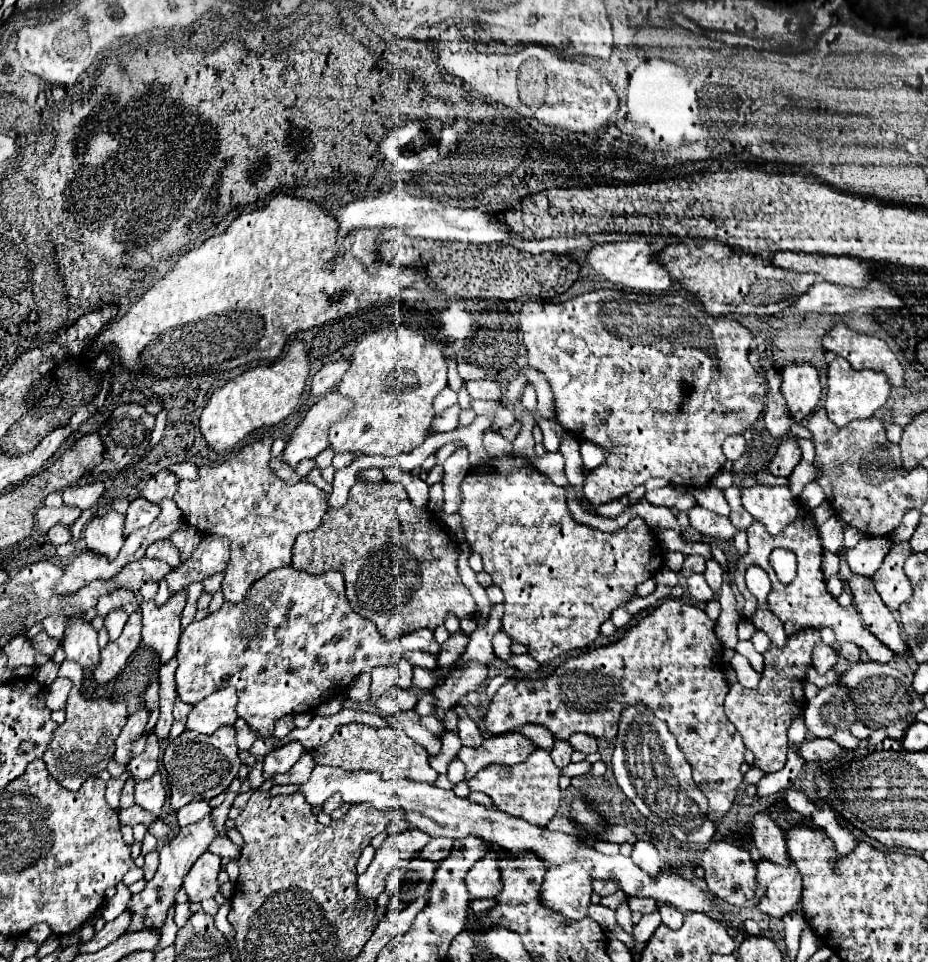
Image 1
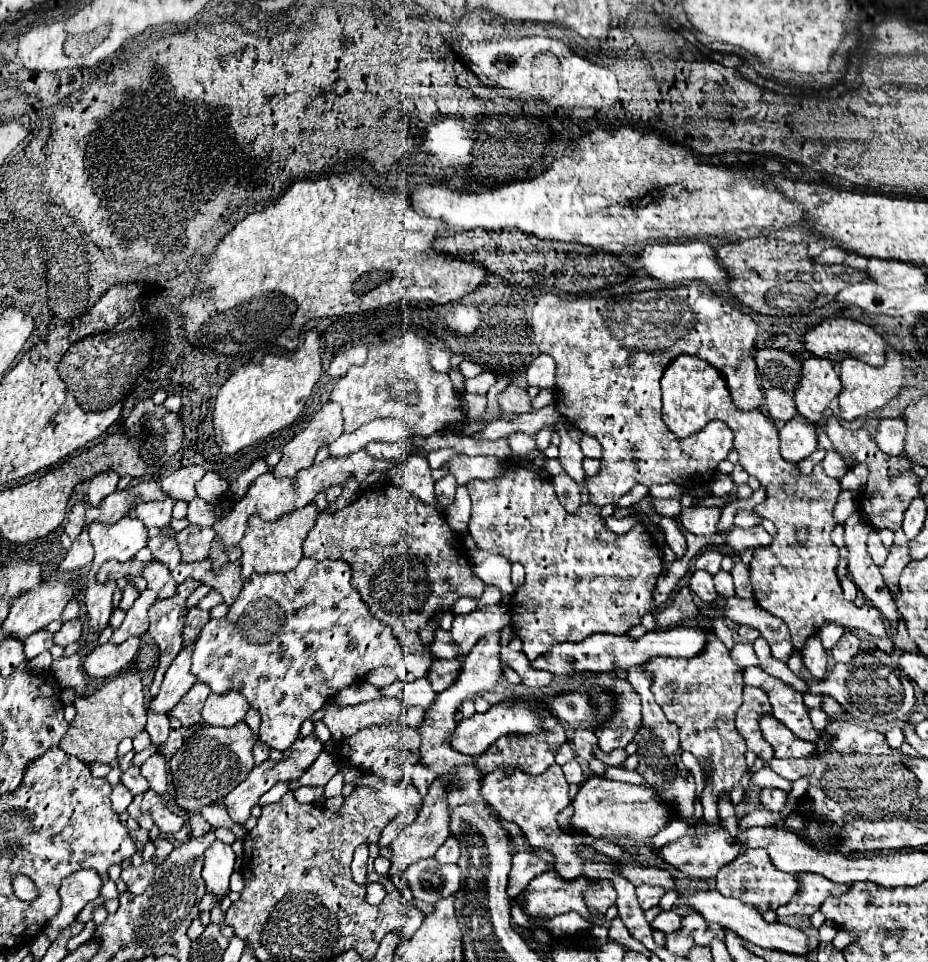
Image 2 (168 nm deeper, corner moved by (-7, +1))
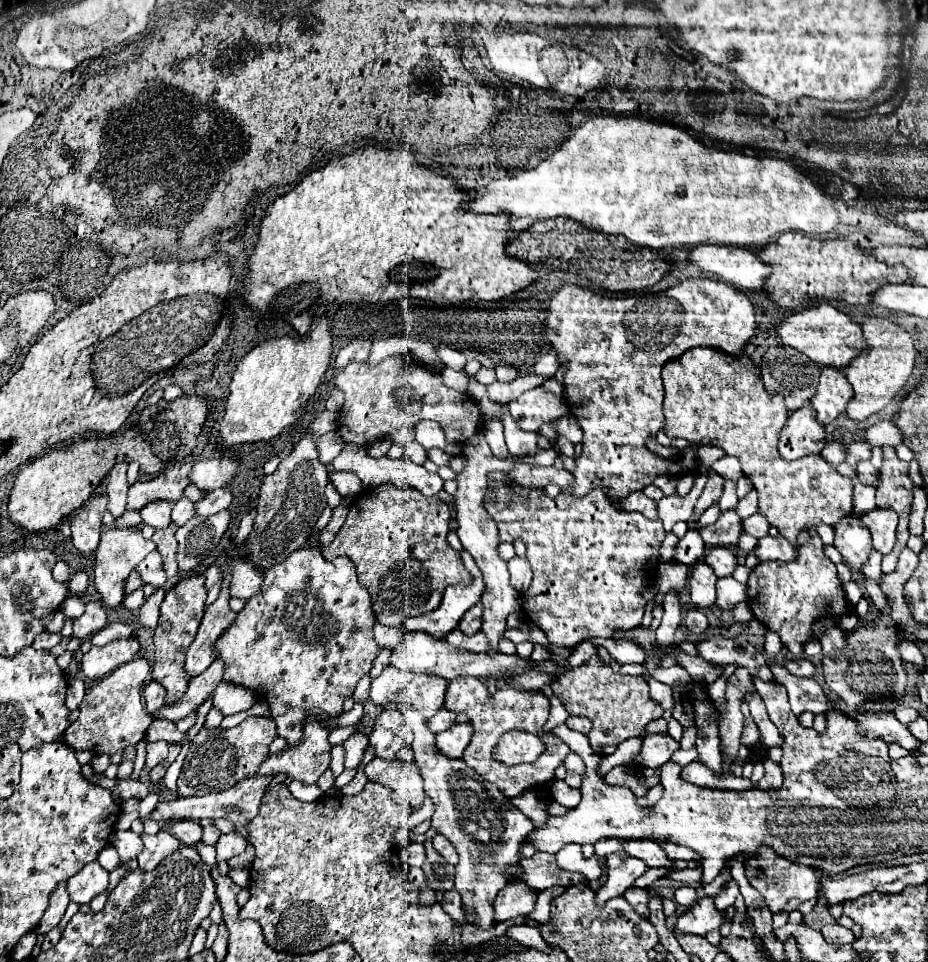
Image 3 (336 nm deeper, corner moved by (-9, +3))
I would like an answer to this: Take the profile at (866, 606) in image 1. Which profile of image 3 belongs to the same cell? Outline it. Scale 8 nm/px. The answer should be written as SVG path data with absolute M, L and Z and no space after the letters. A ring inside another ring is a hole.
M846 516L834 526L834 548L842 554L848 566L860 570L872 552L872 540L858 518Z

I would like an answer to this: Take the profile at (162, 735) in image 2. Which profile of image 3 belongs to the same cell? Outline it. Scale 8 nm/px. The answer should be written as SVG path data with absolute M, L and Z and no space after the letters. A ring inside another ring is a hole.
M150 680L144 688L144 700L146 700L146 710L150 714L154 714L158 708L164 706L164 696L166 696L166 690L162 684L158 684L156 680Z

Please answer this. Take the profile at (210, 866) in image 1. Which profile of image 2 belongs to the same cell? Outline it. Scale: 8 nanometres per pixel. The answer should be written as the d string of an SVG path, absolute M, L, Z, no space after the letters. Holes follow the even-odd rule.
M216 840L208 850L204 858L204 868L202 868L202 880L206 884L206 892L214 894L218 898L226 896L228 892L228 880L234 870L234 852L230 844L224 844Z

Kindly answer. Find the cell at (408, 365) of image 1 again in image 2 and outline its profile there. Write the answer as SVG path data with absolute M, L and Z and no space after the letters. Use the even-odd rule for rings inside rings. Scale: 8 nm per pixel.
M405 330L382 342L378 348L372 348L362 366L352 366L348 370L348 374L336 382L330 394L330 400L336 400L342 406L344 432L354 432L362 424L376 418L400 420L422 438L432 436L446 424L460 428L464 422L460 398L454 396L448 374L440 374L430 366L428 348L430 342L426 336Z

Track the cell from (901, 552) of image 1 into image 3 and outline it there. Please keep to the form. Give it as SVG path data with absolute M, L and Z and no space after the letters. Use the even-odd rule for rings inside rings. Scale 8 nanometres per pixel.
M884 446L884 466L880 470L880 488L876 492L876 506L896 510L900 518L896 543L893 550L883 556L881 570L883 574L894 572L898 557L908 540L908 514L912 504L912 480L908 478L908 464L898 460L896 452L890 446Z

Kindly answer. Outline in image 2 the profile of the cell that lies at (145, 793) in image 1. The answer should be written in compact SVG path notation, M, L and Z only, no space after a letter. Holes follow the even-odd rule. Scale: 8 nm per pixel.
M152 754L144 764L142 764L142 776L150 782L150 788L162 796L166 792L166 760L162 754Z

